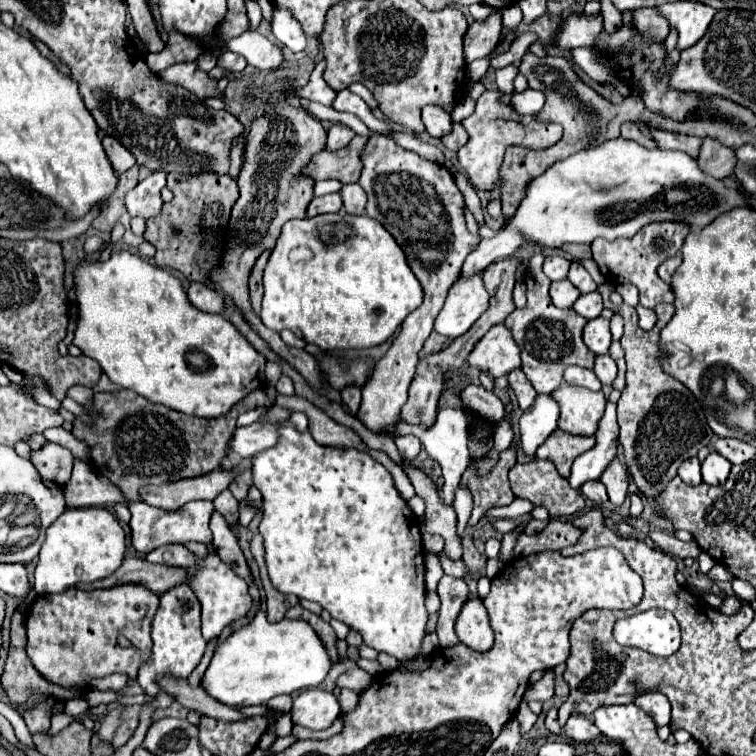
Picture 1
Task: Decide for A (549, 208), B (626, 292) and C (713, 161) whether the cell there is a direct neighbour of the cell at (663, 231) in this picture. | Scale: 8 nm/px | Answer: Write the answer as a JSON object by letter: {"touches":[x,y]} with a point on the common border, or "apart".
{"A":{"touches":[640,230]},"B":{"touches":[634,285]},"C":"apart"}

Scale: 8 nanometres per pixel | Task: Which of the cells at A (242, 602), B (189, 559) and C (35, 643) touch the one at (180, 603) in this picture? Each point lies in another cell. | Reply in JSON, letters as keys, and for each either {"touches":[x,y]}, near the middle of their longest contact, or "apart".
{"A":{"touches":[201,610]},"B":"apart","C":{"touches":[151,638]}}

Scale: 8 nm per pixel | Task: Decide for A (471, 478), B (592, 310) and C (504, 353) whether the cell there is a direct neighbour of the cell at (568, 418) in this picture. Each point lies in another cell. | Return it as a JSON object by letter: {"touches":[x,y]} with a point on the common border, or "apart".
{"A":"apart","B":"apart","C":"apart"}

